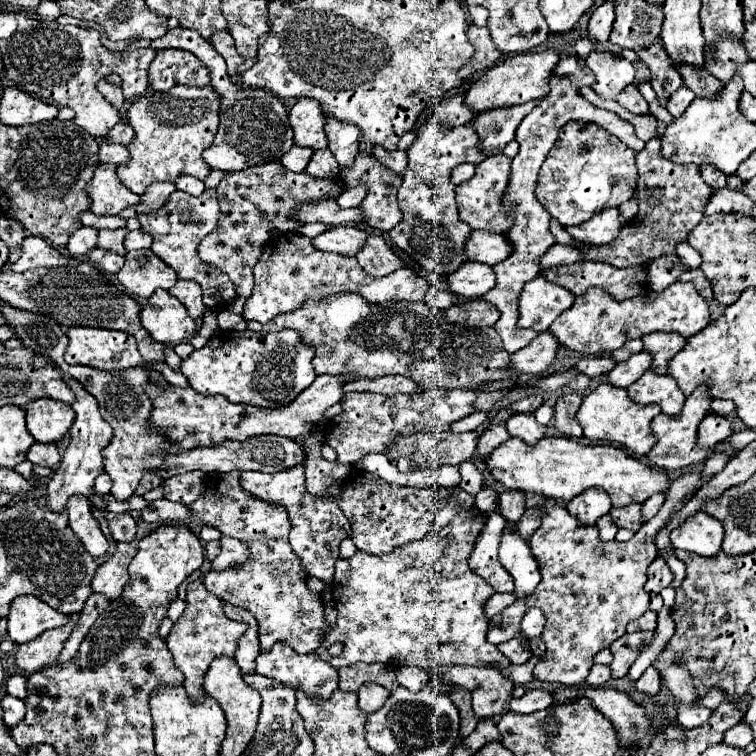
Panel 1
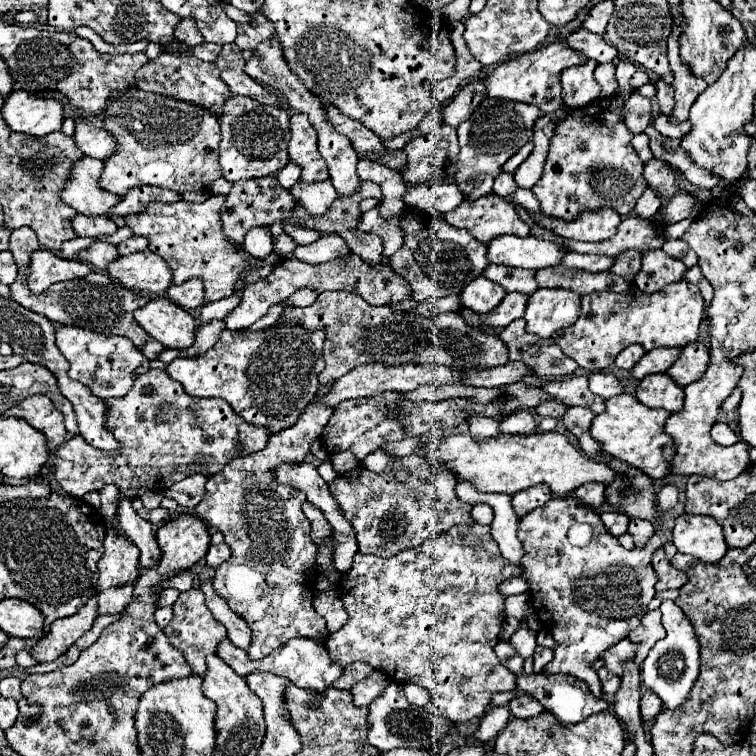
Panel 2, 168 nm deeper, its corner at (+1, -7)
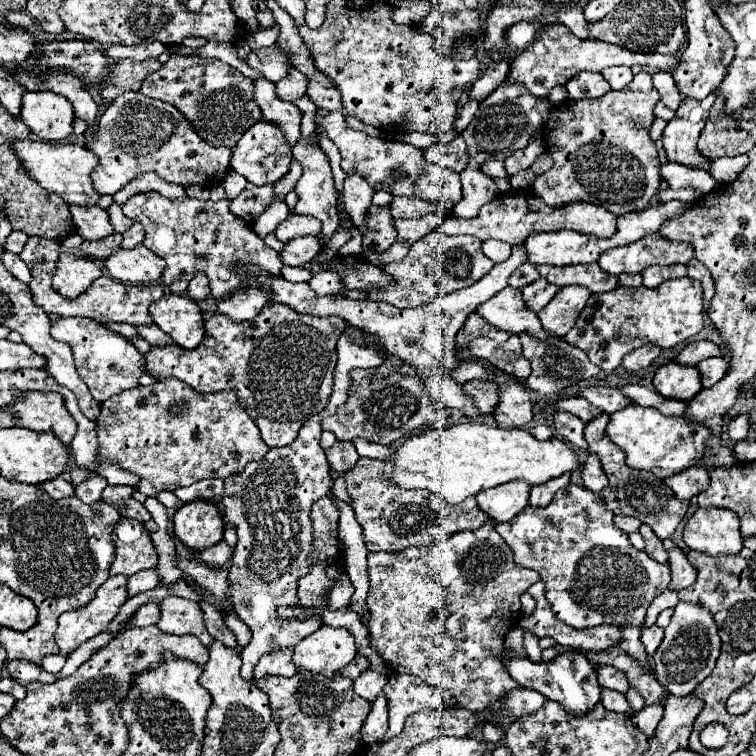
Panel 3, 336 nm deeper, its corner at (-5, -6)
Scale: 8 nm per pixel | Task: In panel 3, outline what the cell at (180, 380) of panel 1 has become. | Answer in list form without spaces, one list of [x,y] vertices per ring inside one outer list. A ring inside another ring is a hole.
[[[60,317],[52,323],[50,335],[72,347],[76,371],[96,401],[102,403],[120,391],[138,387],[138,379],[144,373],[144,355],[128,339],[108,331],[102,323],[84,317]]]

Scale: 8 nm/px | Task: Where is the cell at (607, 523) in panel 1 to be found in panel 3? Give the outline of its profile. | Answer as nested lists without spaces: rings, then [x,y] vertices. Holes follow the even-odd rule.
[[[614,517],[614,523],[616,523],[616,527],[620,527],[622,531],[626,531],[626,533],[634,533],[634,531],[638,531],[640,529],[640,521],[638,519],[634,519],[634,517]]]

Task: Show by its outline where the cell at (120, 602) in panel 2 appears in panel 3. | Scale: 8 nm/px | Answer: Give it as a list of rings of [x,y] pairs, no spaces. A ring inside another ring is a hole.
[[[150,567],[146,571],[138,571],[138,573],[134,573],[130,577],[130,581],[128,581],[128,593],[130,593],[130,597],[134,597],[134,595],[138,595],[142,591],[150,591],[150,589],[158,587],[160,583],[162,583],[162,577],[160,577],[158,569]]]

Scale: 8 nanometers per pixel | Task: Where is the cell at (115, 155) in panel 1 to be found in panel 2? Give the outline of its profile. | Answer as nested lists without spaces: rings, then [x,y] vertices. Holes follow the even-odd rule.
[[[76,118],[76,134],[74,134],[74,140],[76,140],[78,148],[86,156],[96,158],[96,160],[102,160],[102,162],[108,160],[118,150],[116,138],[110,132],[106,132],[104,128],[94,126],[92,122],[80,120],[80,118]]]

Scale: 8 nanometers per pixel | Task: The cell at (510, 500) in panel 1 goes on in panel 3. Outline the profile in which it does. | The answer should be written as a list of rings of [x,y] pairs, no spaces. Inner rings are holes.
[[[562,475],[558,479],[550,479],[538,487],[532,487],[530,491],[530,505],[532,507],[544,507],[550,503],[550,499],[556,495],[558,489],[562,489],[564,485],[570,483],[570,475]]]

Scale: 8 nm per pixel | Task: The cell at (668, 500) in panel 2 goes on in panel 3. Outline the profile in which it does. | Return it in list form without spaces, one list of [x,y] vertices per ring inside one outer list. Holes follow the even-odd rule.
[[[702,465],[690,467],[678,475],[672,475],[670,479],[664,479],[664,483],[674,491],[678,499],[692,499],[700,491],[704,491],[710,483],[708,469]]]

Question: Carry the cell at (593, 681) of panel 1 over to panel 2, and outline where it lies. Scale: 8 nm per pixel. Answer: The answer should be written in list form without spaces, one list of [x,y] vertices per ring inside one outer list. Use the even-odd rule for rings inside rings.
[[[600,668],[598,670],[598,676],[600,676],[600,682],[602,682],[602,692],[604,696],[614,696],[616,690],[620,688],[620,678],[612,672],[608,672],[606,668]]]

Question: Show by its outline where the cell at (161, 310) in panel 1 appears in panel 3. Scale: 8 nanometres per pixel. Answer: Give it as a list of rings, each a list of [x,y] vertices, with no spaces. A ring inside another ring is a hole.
[[[164,295],[150,305],[150,315],[154,323],[184,349],[196,349],[204,339],[200,307],[186,295]]]

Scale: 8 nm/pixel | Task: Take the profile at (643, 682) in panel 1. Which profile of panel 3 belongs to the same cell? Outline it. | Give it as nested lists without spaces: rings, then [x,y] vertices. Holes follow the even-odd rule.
[[[658,703],[654,707],[646,705],[640,713],[636,713],[632,717],[632,721],[650,739],[650,737],[654,737],[654,731],[656,731],[660,719],[662,719],[662,713],[664,713],[664,705],[658,705]]]

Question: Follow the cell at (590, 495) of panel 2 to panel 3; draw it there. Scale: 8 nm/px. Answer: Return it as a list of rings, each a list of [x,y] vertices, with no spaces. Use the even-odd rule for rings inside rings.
[[[588,455],[582,467],[582,479],[584,479],[584,487],[588,487],[594,493],[600,493],[608,485],[608,477],[602,471],[602,463],[598,455]]]

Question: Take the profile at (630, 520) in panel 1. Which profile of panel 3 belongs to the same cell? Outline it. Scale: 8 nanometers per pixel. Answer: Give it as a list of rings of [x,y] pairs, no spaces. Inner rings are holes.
[[[642,525],[642,527],[640,527],[640,533],[642,533],[644,541],[646,541],[646,549],[644,549],[644,551],[646,551],[654,561],[658,561],[658,563],[668,563],[668,553],[666,553],[662,541],[654,535],[654,531],[652,531],[648,525]]]

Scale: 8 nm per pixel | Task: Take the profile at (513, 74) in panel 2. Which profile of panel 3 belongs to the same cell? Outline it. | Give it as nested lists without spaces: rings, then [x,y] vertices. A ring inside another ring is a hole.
[[[548,23],[540,29],[538,37],[524,49],[512,63],[510,63],[510,79],[522,79],[526,83],[528,91],[538,97],[546,97],[548,91],[554,85],[568,83],[570,77],[578,75],[580,71],[602,71],[606,67],[614,65],[642,65],[650,71],[672,71],[680,63],[680,55],[662,55],[662,53],[636,53],[628,51],[620,45],[604,43],[604,41],[592,41],[592,39],[580,39],[576,37],[566,25],[562,23]]]

